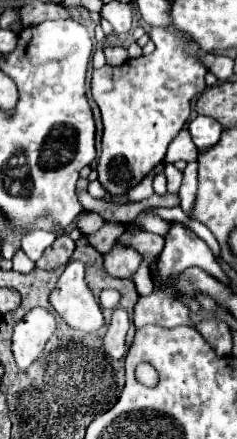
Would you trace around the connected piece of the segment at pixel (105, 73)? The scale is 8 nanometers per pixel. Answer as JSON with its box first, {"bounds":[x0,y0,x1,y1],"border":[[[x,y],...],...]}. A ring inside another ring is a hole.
{"bounds":[91,27,207,195],"border":[[[152,27],[149,35],[161,38],[161,47],[151,57],[143,55],[119,67],[105,65],[93,71],[91,93],[101,109],[105,127],[97,171],[109,195],[123,195],[163,161],[169,143],[189,119],[191,99],[207,87],[207,67],[199,57],[185,51],[185,44],[176,34]]]}

